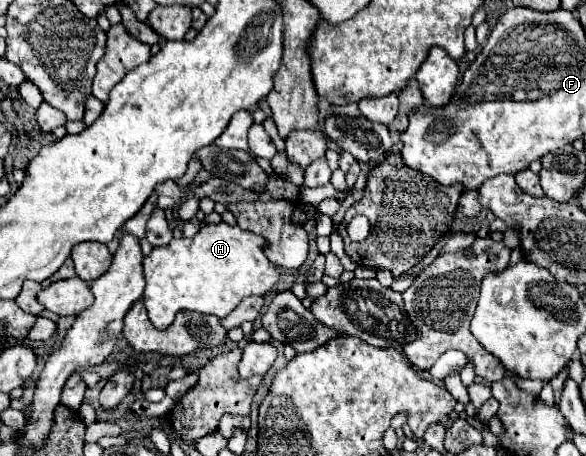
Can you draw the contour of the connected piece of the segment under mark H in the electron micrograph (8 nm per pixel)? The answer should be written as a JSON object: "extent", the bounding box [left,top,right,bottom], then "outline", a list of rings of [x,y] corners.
{"extent":[143,223,279,331],"outline":[[[219,223],[219,225],[201,225],[201,229],[191,237],[181,237],[181,239],[173,239],[167,247],[155,247],[145,259],[143,259],[143,275],[145,275],[145,293],[143,293],[143,303],[147,309],[147,315],[153,323],[155,329],[163,331],[167,329],[175,315],[183,309],[189,311],[199,311],[199,313],[209,313],[209,315],[217,315],[219,319],[223,319],[225,315],[229,315],[243,297],[247,295],[265,295],[277,281],[279,281],[279,267],[271,265],[271,261],[267,261],[265,253],[263,253],[263,237],[251,233],[251,231],[243,231],[237,225],[231,227],[227,223]]]}

